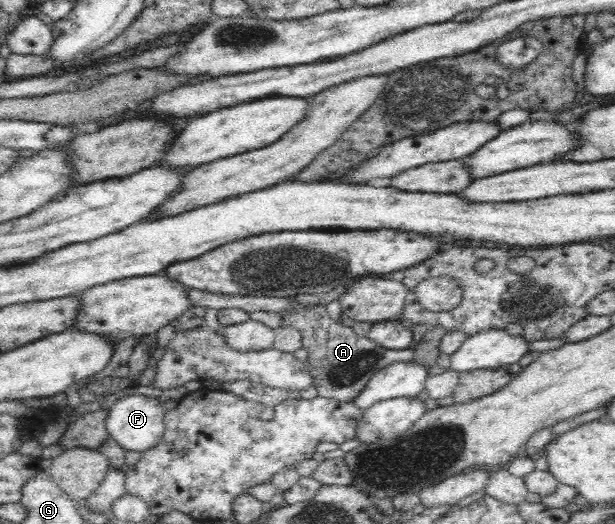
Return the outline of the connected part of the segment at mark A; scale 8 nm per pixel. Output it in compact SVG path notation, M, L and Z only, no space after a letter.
M324 305L302 306L292 312L280 314L280 326L296 327L302 335L302 347L308 352L304 360L306 369L312 375L312 386L319 396L332 398L341 402L353 402L364 389L366 382L378 370L395 362L408 362L414 358L413 350L392 350L384 348L367 336L358 335L352 327L333 320Z

